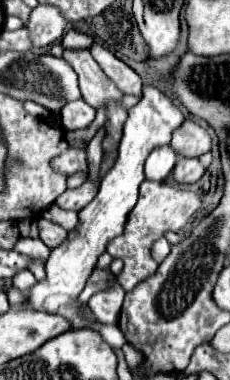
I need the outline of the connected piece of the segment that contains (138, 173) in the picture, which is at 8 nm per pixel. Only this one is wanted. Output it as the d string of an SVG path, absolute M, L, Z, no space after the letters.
M144 86L142 90L142 100L128 110L128 120L124 124L124 136L120 142L118 150L118 160L116 164L106 172L102 178L102 186L96 194L96 198L80 210L80 224L74 232L68 234L68 238L50 252L46 260L46 280L36 282L30 290L24 292L24 304L20 308L26 310L38 310L38 312L48 312L48 314L58 314L66 316L74 328L82 328L82 316L86 314L88 318L94 318L88 304L80 304L76 298L84 290L84 284L88 276L92 274L98 256L106 250L106 244L114 238L120 236L124 230L124 222L128 212L134 208L138 200L138 188L144 180L144 162L152 148L170 144L172 130L176 130L184 122L184 114L180 106L166 96L160 88L156 86Z

